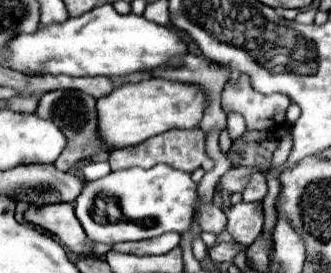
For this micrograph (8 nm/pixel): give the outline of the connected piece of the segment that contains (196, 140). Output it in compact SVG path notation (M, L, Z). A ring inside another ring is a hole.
M193 127L193 129L169 129L157 137L151 137L149 141L143 141L141 145L135 147L125 147L125 149L117 149L109 155L109 165L111 171L121 171L121 169L129 169L129 167L143 167L149 169L153 165L165 163L173 169L181 169L185 173L191 173L195 169L213 169L213 159L207 155L205 151L205 133L201 127Z

